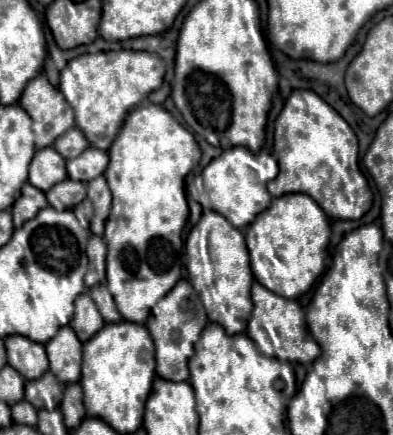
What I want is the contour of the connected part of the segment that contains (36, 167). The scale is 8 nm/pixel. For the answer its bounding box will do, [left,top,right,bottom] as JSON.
[28,147,66,191]

